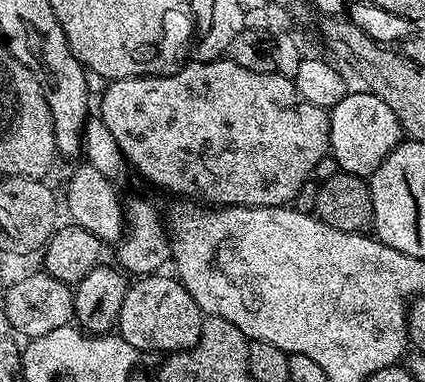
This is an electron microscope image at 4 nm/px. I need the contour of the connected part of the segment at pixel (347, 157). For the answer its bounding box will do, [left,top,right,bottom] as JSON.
[330,89,402,177]

